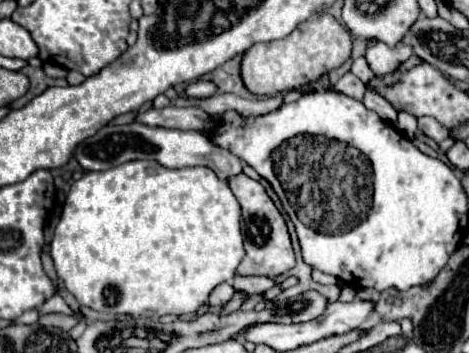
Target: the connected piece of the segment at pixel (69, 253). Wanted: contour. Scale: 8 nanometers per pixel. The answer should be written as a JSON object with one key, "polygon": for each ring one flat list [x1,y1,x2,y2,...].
{"polygon":[[128,161,124,165,106,169,106,171,88,171,82,179,78,179,64,203,60,221,54,231,54,239,50,243,50,257,56,267,56,275,64,281,66,289,76,297,76,301,84,307,98,309,98,311,114,311,114,313,128,313,134,317,146,317,154,313,156,317,162,315,182,315,198,311,206,301,212,289,226,279,234,279,240,261,244,259,242,247,242,233,240,233,240,205,230,191,226,181,220,181,212,169,208,167,184,167,184,169,166,169,156,161]]}

